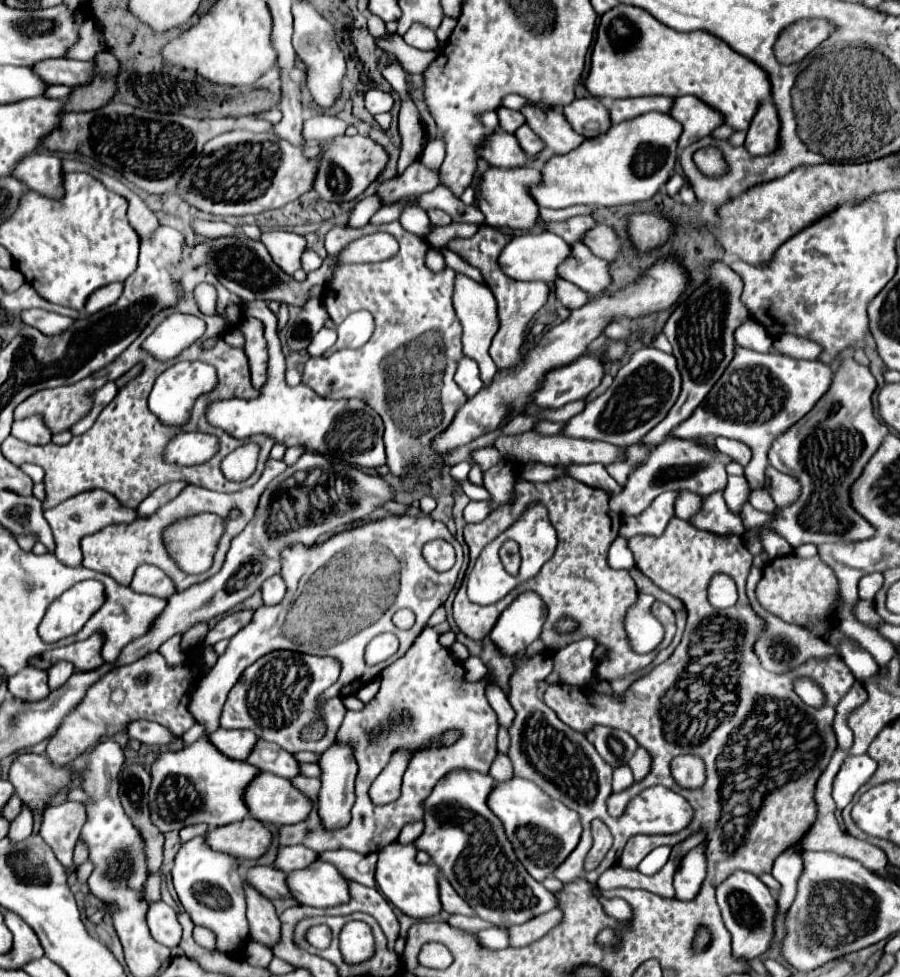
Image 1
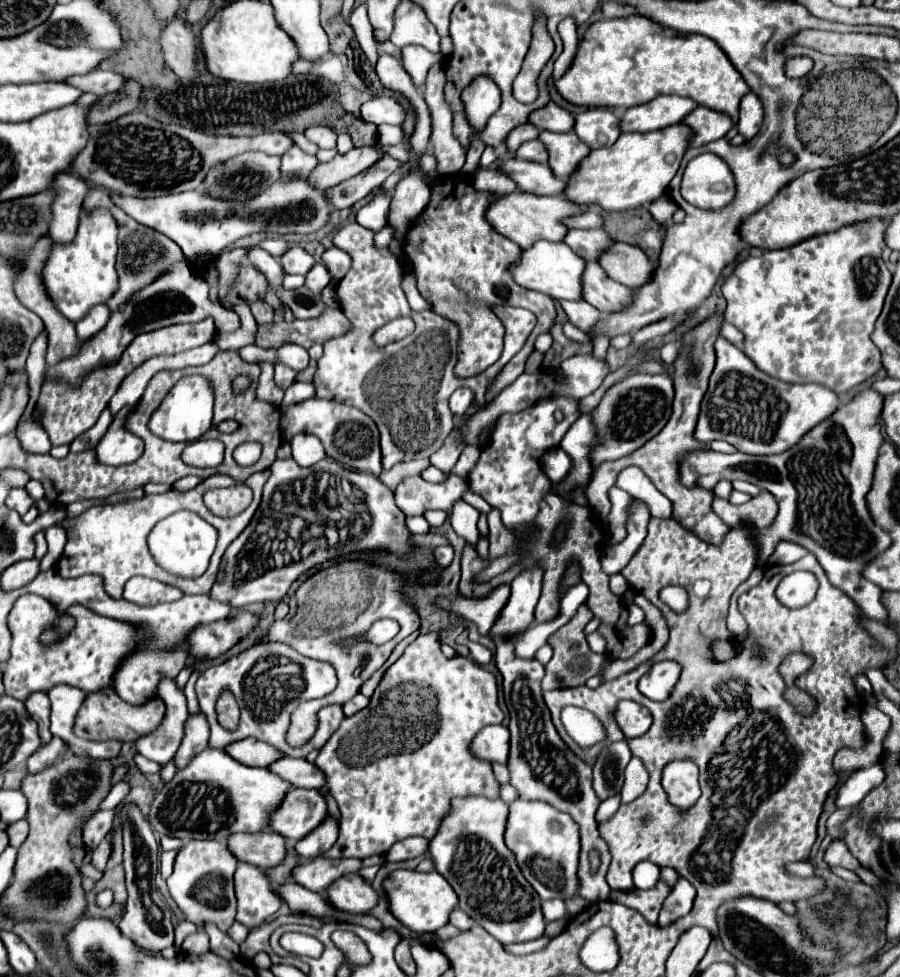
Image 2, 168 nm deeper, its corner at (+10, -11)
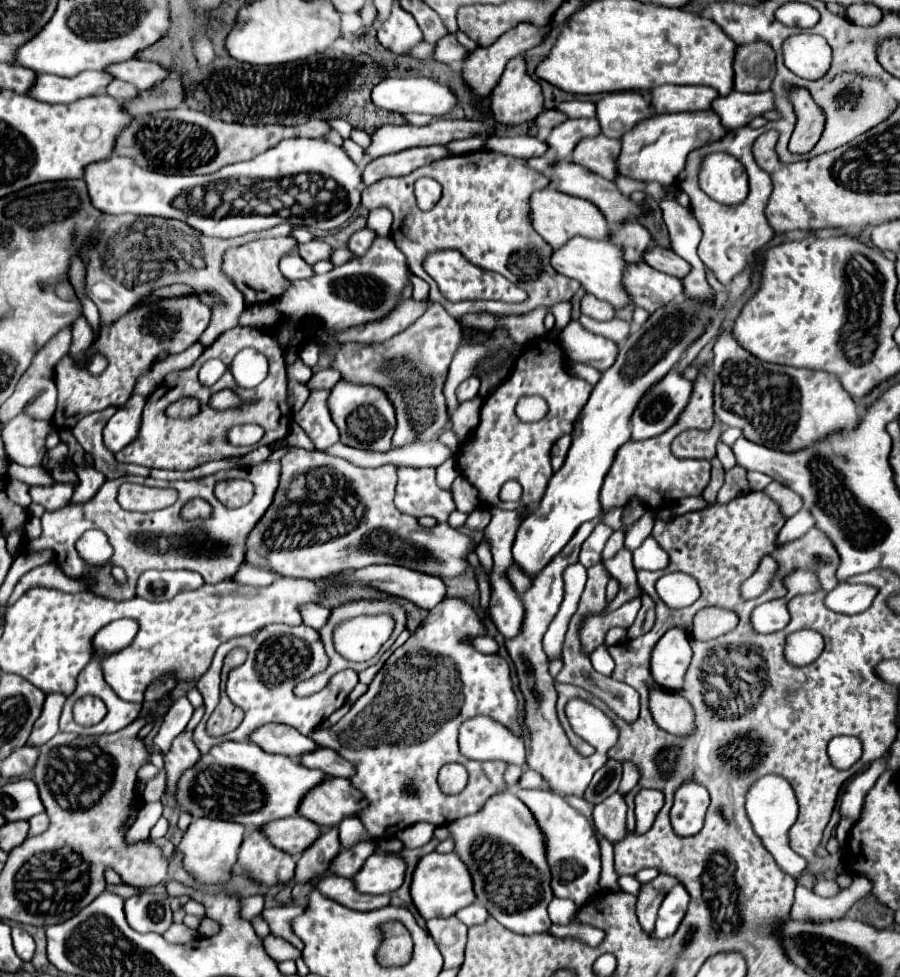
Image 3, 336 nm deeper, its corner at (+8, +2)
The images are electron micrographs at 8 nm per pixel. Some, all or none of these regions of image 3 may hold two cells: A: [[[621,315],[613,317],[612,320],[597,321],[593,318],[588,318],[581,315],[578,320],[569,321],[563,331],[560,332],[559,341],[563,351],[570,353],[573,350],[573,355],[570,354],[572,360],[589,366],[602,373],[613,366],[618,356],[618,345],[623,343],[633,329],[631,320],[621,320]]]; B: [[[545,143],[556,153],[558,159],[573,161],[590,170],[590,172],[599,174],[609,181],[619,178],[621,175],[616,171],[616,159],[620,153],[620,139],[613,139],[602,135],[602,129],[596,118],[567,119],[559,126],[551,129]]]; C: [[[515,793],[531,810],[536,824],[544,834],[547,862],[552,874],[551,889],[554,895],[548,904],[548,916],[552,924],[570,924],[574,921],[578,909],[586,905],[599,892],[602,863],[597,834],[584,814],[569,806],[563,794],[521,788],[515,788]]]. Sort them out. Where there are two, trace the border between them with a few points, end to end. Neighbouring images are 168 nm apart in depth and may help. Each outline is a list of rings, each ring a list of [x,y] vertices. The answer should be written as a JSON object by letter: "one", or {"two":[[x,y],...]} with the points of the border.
{"A":{"two":[[577,321],[587,329],[603,335],[618,344]]},"B":{"two":[[601,135],[583,137],[571,152],[572,160]]},"C":{"two":[[554,897],[570,899],[577,909]]}}

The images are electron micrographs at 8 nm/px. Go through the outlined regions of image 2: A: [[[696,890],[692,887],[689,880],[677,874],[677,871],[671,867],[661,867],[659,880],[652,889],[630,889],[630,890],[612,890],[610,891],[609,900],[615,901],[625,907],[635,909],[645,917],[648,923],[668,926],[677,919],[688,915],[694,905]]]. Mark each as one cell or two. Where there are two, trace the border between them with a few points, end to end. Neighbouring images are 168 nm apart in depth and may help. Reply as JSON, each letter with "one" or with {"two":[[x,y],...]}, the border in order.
{"A":{"two":[[680,876],[664,898],[657,916],[658,923]]}}

